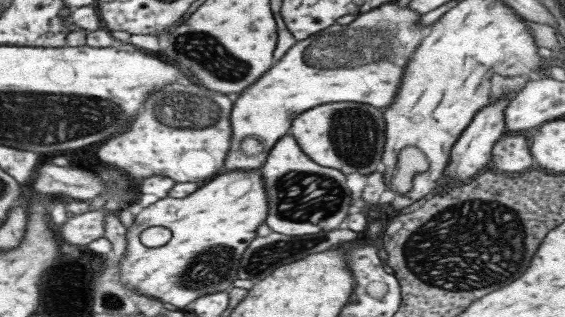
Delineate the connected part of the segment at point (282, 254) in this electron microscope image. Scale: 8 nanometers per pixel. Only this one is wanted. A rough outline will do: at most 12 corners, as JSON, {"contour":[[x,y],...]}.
{"contour":[[344,226],[316,234],[270,232],[241,253],[236,277],[252,284],[277,267],[348,243]]}

